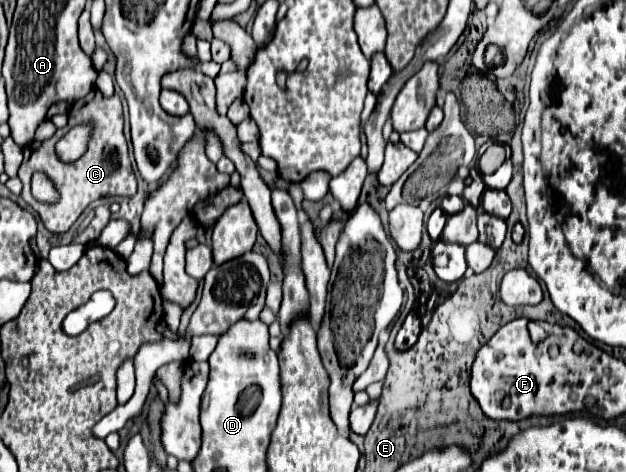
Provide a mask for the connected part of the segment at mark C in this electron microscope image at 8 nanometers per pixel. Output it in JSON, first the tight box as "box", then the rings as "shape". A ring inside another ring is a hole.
{"box":[19,88,137,234],"shape":[[[93,88],[85,98],[81,98],[79,102],[71,104],[69,108],[69,122],[65,128],[57,130],[55,136],[51,136],[45,142],[31,142],[23,148],[25,152],[25,160],[19,168],[19,180],[23,182],[23,202],[35,212],[39,214],[41,222],[45,224],[45,228],[51,228],[51,232],[59,230],[59,234],[67,232],[71,228],[71,224],[77,220],[77,216],[91,204],[91,200],[97,198],[105,198],[105,196],[133,196],[137,192],[137,180],[131,162],[129,162],[129,154],[127,154],[127,142],[123,136],[123,108],[121,108],[121,100],[117,94],[105,98],[99,88]],[[83,120],[93,120],[95,122],[95,130],[89,142],[87,152],[73,164],[63,164],[55,158],[55,142],[77,122]],[[31,172],[47,172],[52,182],[55,182],[55,188],[59,192],[59,202],[55,206],[43,206],[37,200],[33,200],[31,192],[29,192],[29,182],[31,182]]]}

